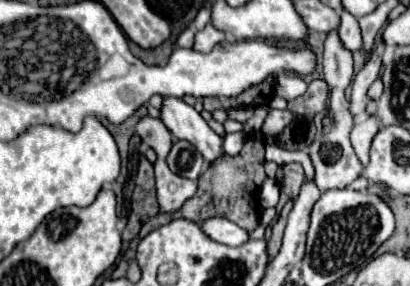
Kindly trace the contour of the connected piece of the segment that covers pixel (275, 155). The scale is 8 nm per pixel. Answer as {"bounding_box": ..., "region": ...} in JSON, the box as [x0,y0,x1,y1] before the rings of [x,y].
{"bounding_box":[266,141,314,180],"region":[[[266,141],[266,161],[274,161],[278,165],[300,161],[307,180],[314,180],[314,168],[306,151],[286,151],[278,147],[274,141]]]}

